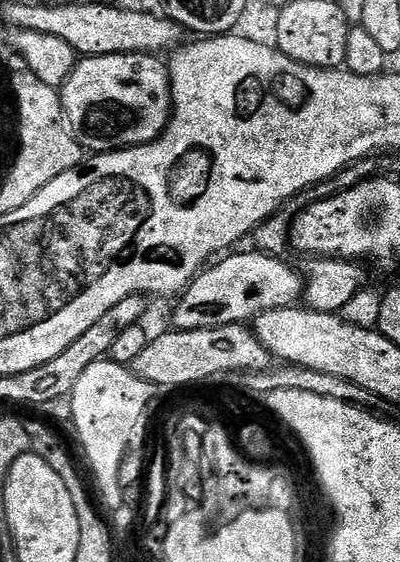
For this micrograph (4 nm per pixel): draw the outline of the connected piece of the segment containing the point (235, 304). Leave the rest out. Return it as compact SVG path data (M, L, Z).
M249 250L226 254L219 264L211 263L198 273L186 291L177 297L173 327L184 330L204 330L229 324L246 324L254 317L273 308L297 305L304 296L304 280L285 263L285 259L267 256L264 252Z

